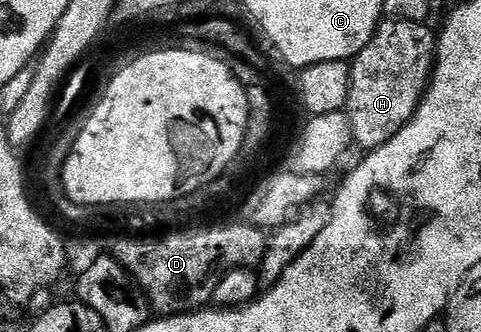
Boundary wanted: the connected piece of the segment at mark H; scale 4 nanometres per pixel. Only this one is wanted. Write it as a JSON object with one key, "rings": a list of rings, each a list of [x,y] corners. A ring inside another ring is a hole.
{"rings":[[[381,20],[380,28],[366,43],[366,47],[354,58],[352,101],[356,105],[354,113],[354,133],[365,145],[365,150],[377,149],[384,145],[406,123],[412,121],[426,93],[430,81],[428,61],[424,56],[428,49],[420,45],[420,29],[412,21]]]}

